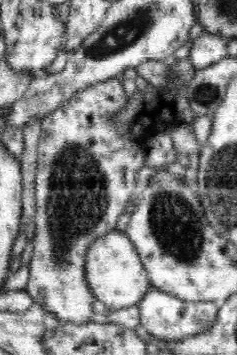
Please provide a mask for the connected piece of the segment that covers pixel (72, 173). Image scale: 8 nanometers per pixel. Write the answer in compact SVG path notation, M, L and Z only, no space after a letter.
M113 78L85 87L75 95L61 109L55 109L40 121L42 135L38 141L34 181L36 236L25 288L37 306L41 306L45 314L51 313L57 317L61 324L87 324L92 321L94 296L85 278L85 253L95 239L115 230L117 221L125 213L127 206L136 202L135 173L145 167L142 143L135 138L125 137L125 130L121 130L114 121L115 115L128 105L123 84Z

